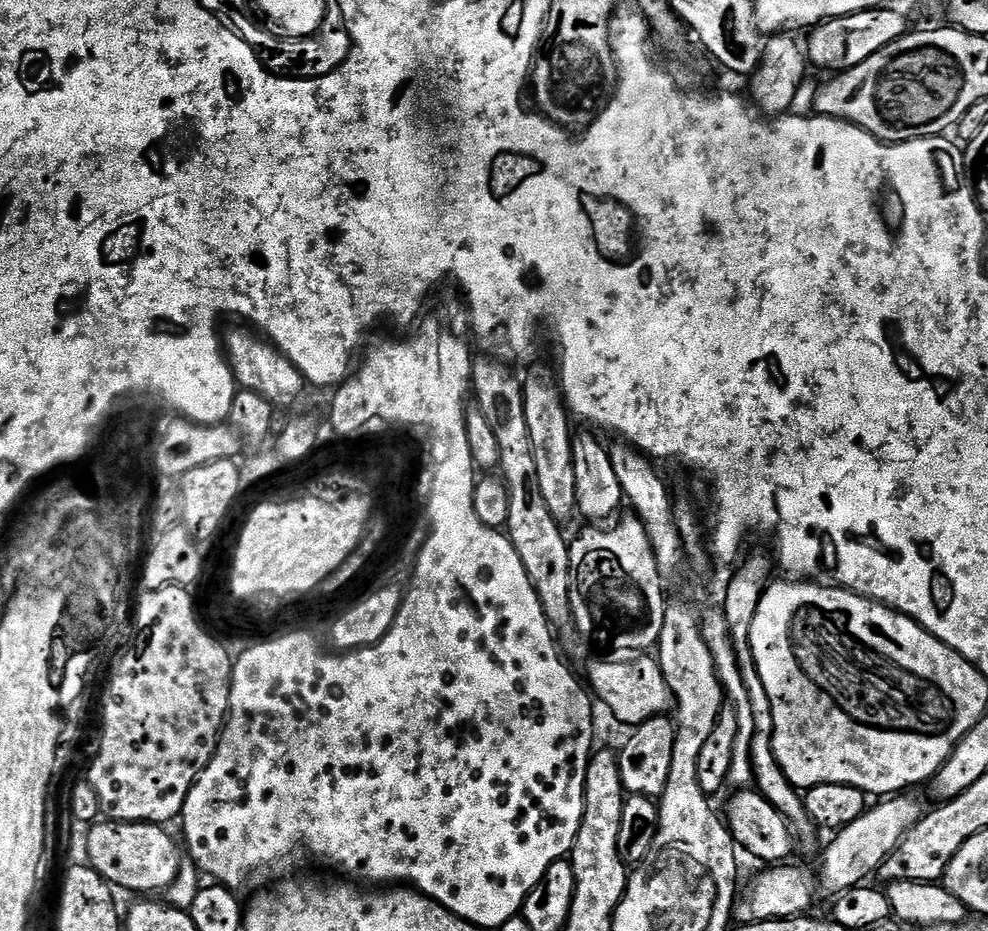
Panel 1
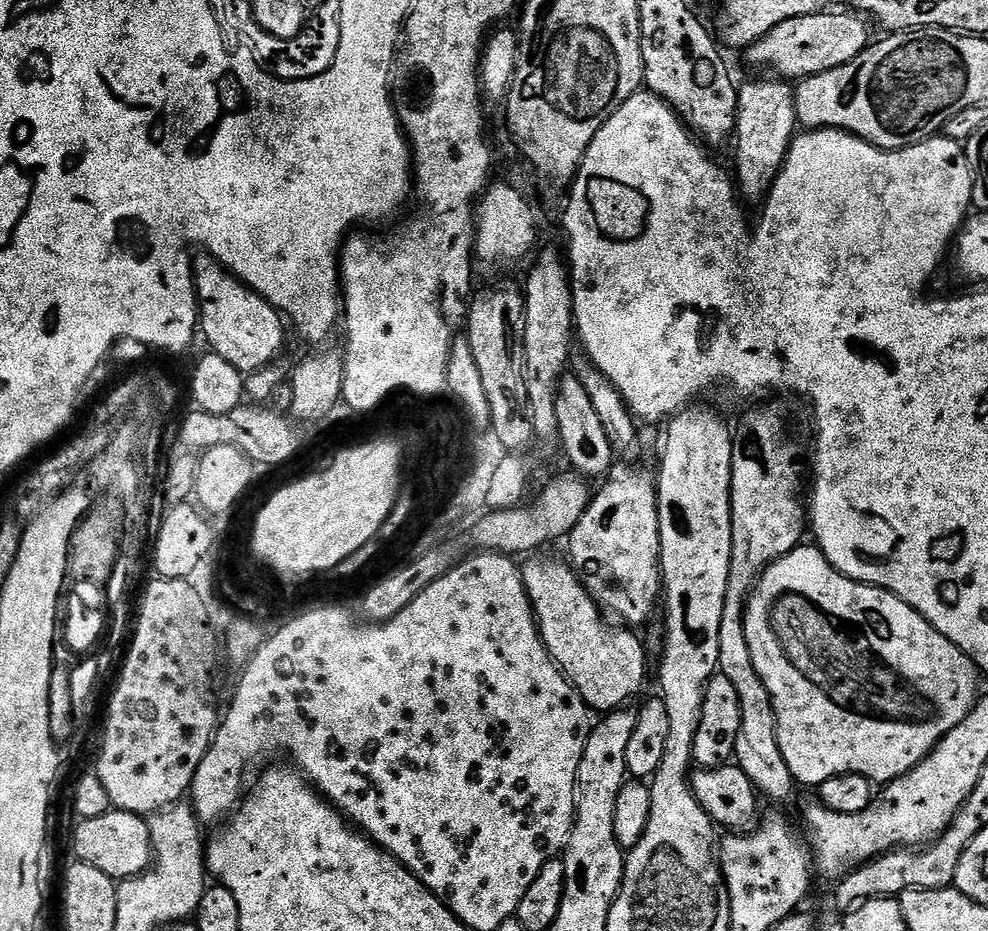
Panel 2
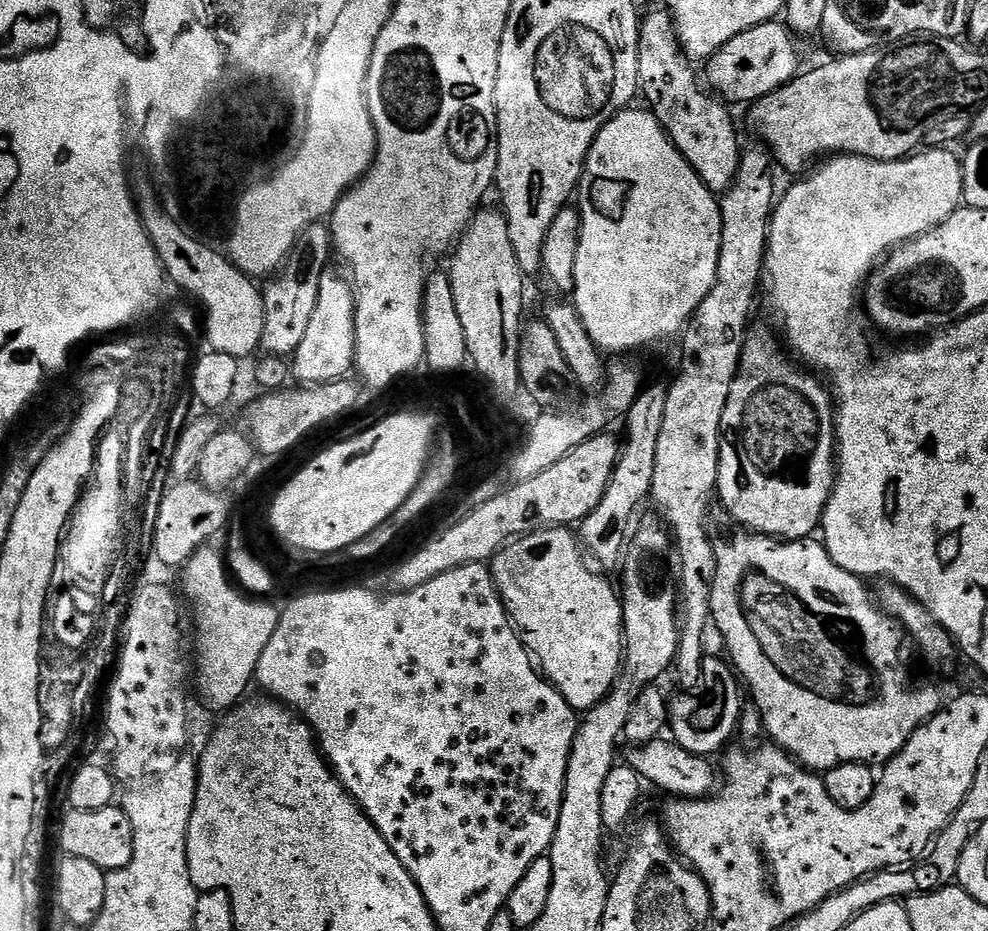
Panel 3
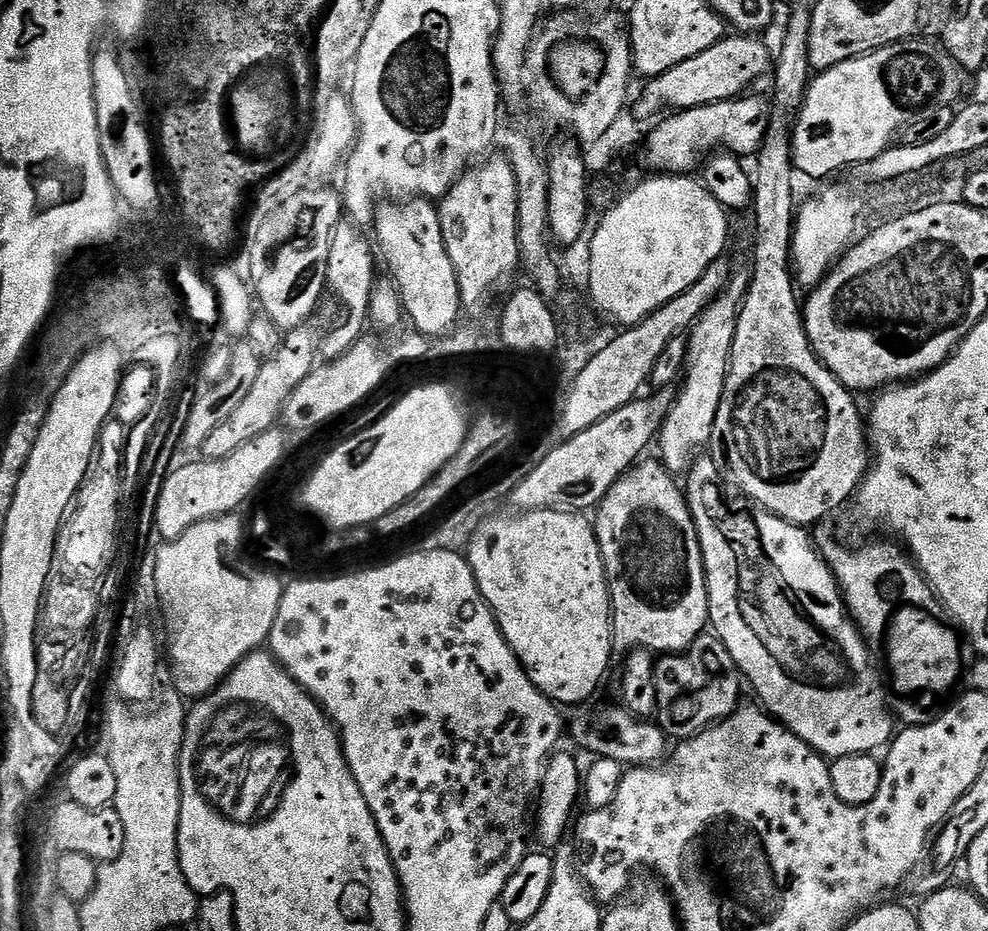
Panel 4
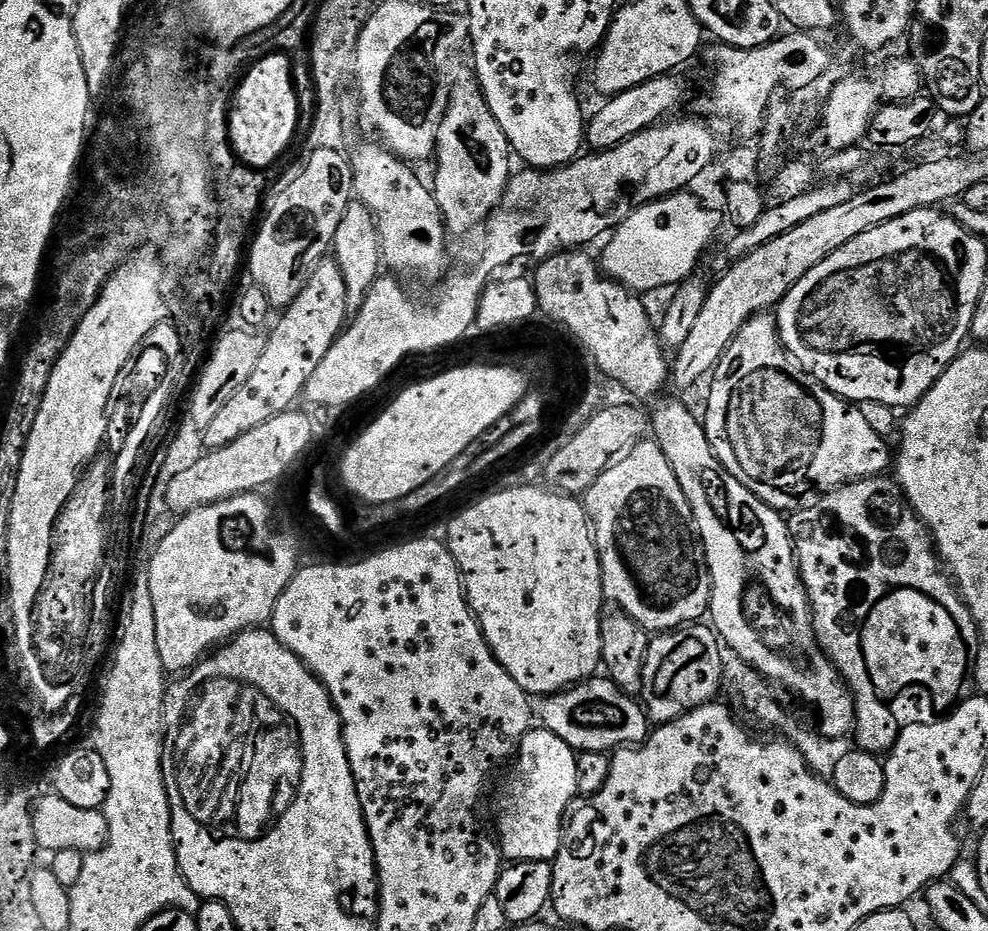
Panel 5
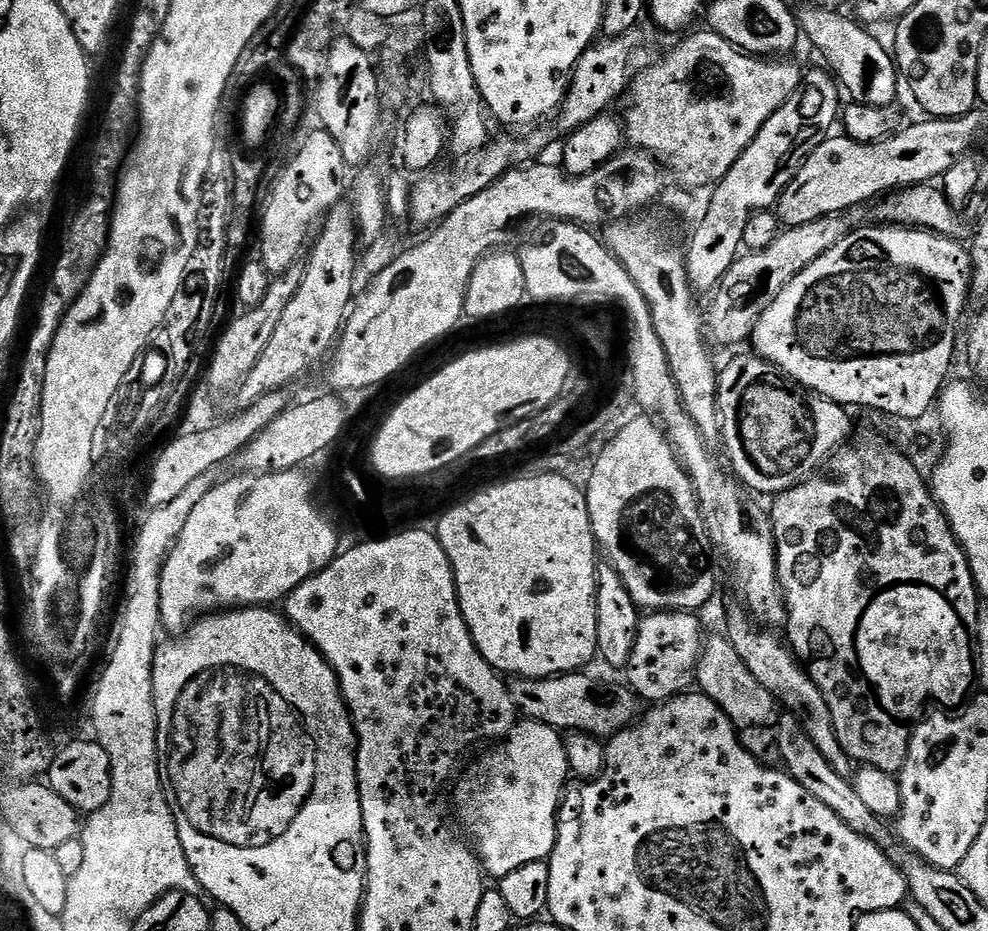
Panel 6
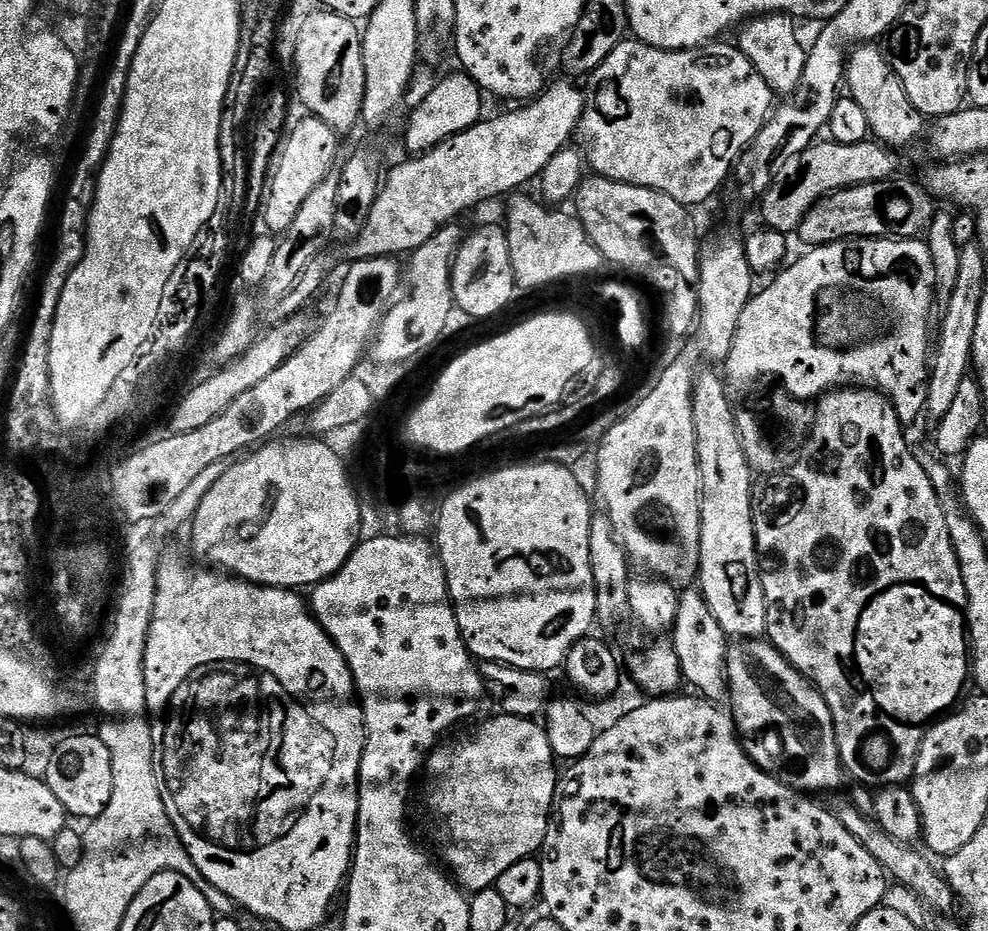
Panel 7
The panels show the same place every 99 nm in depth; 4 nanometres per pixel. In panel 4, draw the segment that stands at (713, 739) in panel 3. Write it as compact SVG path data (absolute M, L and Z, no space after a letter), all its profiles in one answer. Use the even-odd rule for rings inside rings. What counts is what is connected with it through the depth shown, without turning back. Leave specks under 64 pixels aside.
M715 634L699 636L683 654L661 655L656 660L656 716L660 727L677 741L705 732L736 711L741 703L740 684L742 688L742 677L734 658L730 658L726 646Z

